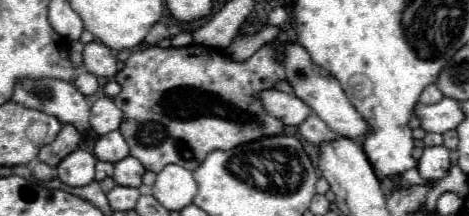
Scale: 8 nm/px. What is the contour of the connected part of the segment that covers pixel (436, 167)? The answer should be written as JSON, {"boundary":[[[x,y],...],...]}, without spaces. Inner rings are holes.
{"boundary":[[[433,146],[425,148],[423,156],[419,158],[419,174],[427,182],[439,182],[449,174],[451,168],[451,158],[449,150],[445,146]]]}

